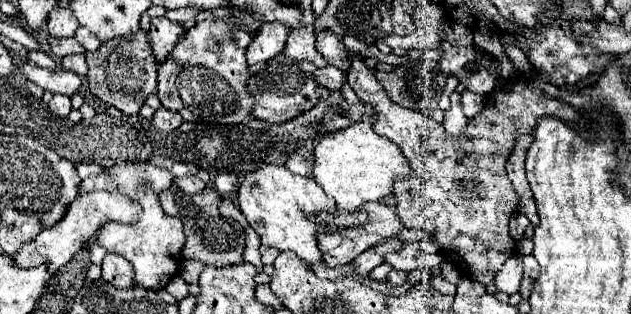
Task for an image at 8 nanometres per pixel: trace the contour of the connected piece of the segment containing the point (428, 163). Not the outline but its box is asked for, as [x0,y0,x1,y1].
[347,53,583,285]

